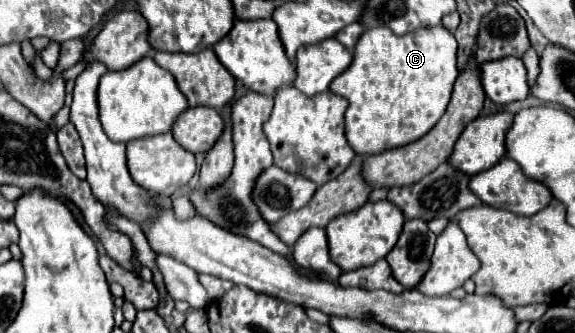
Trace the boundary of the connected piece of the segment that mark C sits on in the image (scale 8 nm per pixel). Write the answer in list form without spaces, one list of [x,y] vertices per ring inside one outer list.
[[[435,26],[405,36],[395,36],[389,28],[371,28],[359,38],[351,66],[329,88],[349,102],[345,112],[349,144],[357,154],[369,156],[425,136],[443,116],[457,76],[457,40],[447,28]]]

